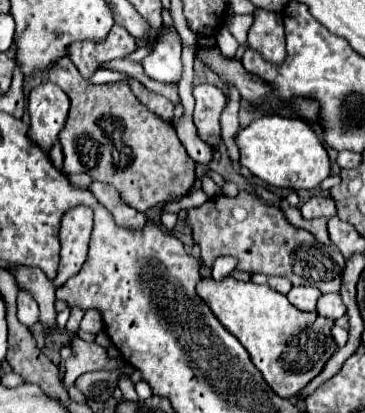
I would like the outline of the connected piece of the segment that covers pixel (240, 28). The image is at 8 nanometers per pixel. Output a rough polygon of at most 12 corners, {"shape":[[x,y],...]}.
{"shape":[[233,16],[229,32],[237,42],[245,42],[245,34],[253,24],[253,16]]}

